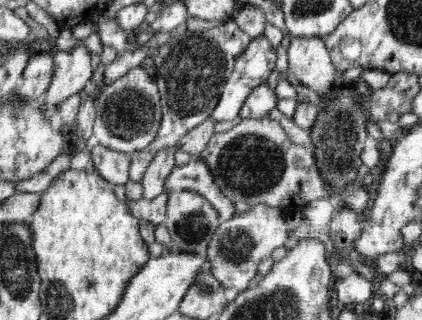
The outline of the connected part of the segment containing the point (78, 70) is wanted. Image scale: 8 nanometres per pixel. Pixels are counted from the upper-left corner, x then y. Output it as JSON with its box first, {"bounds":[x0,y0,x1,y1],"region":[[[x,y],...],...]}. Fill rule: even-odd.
{"bounds":[37,46,94,115],"region":[[[79,46],[52,55],[54,71],[51,84],[46,90],[43,105],[37,106],[42,115],[47,110],[60,108],[63,101],[79,94],[87,85],[94,73],[90,66],[90,54],[86,46]]]}

